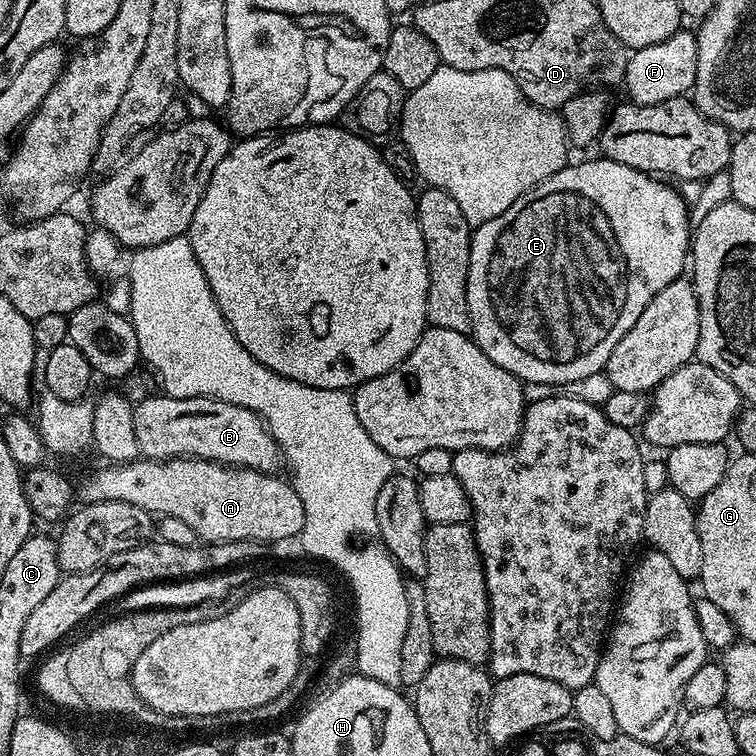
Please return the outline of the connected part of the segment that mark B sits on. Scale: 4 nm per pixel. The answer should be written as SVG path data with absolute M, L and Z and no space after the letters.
M157 394L145 400L137 399L132 413L140 456L149 460L213 460L215 464L270 473L281 467L276 439L269 434L260 415L248 408L214 398L174 398Z

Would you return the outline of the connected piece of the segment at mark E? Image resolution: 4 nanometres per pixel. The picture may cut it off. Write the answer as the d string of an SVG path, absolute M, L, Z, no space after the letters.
M603 158L584 160L581 164L572 162L562 170L558 170L550 178L543 180L538 186L531 188L526 194L522 194L522 198L518 198L518 202L514 202L514 206L510 206L510 210L506 210L506 214L498 214L498 218L490 218L490 222L475 225L472 234L472 245L470 246L470 270L468 271L468 281L466 282L466 302L468 303L468 317L472 323L470 335L482 350L482 354L486 354L486 358L490 358L490 362L494 362L502 370L506 370L510 374L517 376L525 385L534 383L564 385L566 383L578 382L579 379L587 378L590 374L604 372L608 367L608 359L614 350L614 346L618 346L618 342L622 342L622 334L626 334L626 330L630 330L630 326L634 326L634 322L638 322L638 314L642 314L642 310L646 310L650 298L654 298L654 294L658 294L658 290L670 286L670 282L681 279L685 275L686 265L690 260L689 205L686 203L684 197L680 195L679 191L675 187L671 188L671 186L673 187L671 183L661 182L655 175L647 172L639 172L630 166L622 166L622 162L614 162L613 160L605 160Z

